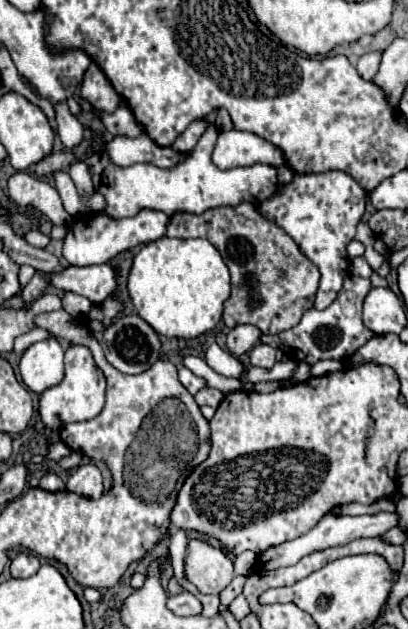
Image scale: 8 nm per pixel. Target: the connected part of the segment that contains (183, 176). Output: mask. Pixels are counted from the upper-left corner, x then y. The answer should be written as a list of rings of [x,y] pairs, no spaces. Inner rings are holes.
[[[210,126],[196,144],[196,148],[190,152],[190,156],[172,170],[162,170],[152,164],[134,164],[130,168],[118,168],[108,160],[104,144],[98,144],[98,150],[88,160],[88,164],[92,166],[92,178],[96,190],[102,192],[108,202],[104,212],[112,218],[130,218],[144,208],[162,210],[168,216],[172,216],[174,212],[202,214],[218,206],[238,206],[242,202],[260,204],[266,198],[270,198],[270,194],[276,194],[278,178],[274,166],[254,164],[232,170],[220,170],[218,166],[212,164],[210,154],[214,150],[214,142],[218,140],[218,134],[220,134],[218,128]]]

